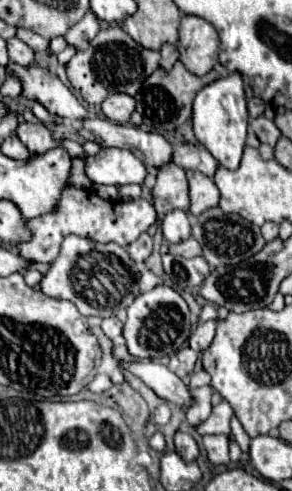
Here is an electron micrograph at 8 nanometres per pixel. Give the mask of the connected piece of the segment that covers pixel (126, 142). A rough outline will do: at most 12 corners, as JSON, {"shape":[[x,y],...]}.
{"shape":[[100,117],[82,119],[80,137],[128,149],[152,167],[172,157],[162,135]]}

